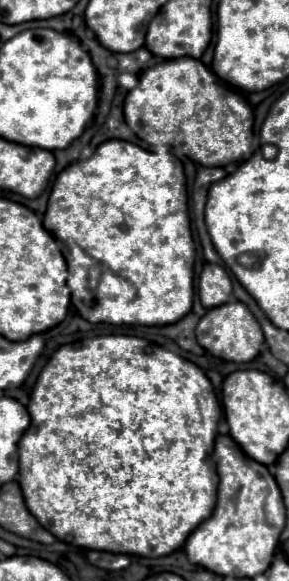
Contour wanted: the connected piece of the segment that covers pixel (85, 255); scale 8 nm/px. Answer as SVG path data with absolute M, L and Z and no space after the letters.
M121 139L101 143L89 159L75 161L57 175L43 225L59 241L67 261L69 307L73 303L85 321L161 327L177 323L191 311L195 243L191 237L185 173L181 161L167 148L156 153Z

